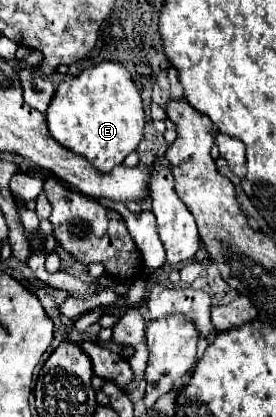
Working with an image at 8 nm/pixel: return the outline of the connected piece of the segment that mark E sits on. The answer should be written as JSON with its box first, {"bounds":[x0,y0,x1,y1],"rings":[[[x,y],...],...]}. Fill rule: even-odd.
{"bounds":[46,62,146,172],"rings":[[[102,62],[58,86],[50,108],[46,110],[46,122],[58,144],[84,156],[98,172],[110,172],[138,148],[146,118],[140,92],[130,72],[122,64]]]}

